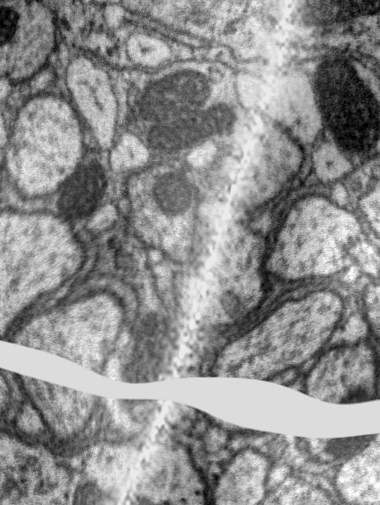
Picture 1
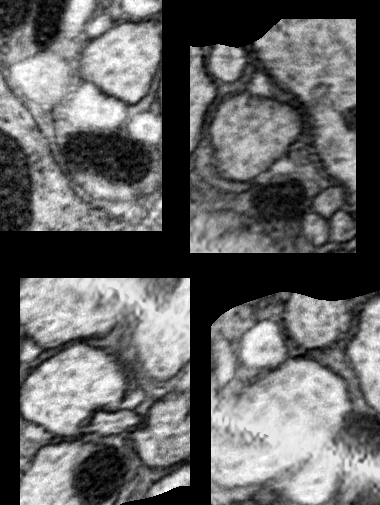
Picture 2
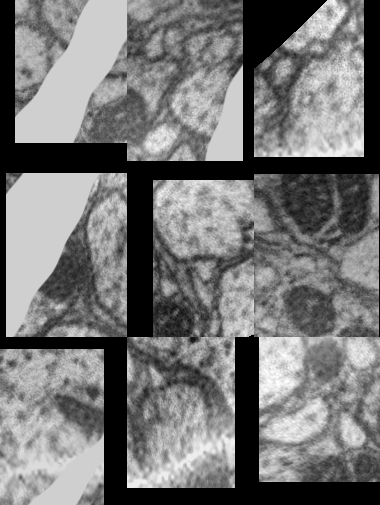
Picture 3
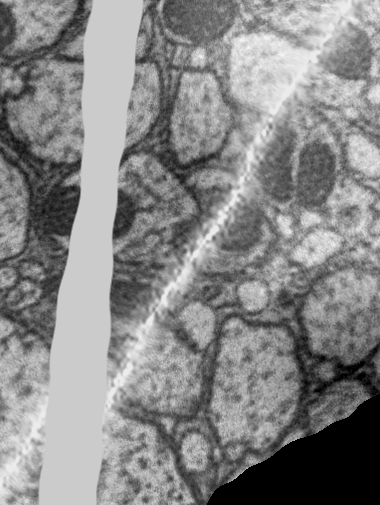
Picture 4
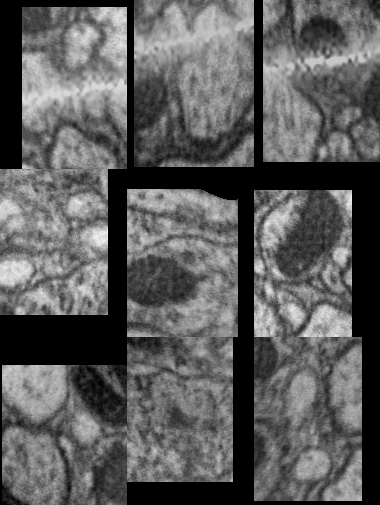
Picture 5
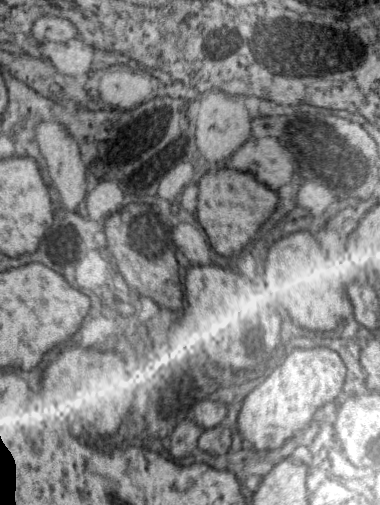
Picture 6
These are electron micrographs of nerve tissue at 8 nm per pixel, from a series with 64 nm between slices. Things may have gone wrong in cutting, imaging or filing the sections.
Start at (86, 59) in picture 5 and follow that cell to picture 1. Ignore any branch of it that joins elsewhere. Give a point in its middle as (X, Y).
(367, 254)

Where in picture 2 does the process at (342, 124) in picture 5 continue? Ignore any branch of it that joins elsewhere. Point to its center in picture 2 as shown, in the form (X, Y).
(315, 228)

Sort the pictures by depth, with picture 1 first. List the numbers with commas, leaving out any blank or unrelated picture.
1, 2, 6, 3, 4, 5

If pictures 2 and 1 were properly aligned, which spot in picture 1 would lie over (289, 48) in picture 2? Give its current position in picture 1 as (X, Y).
(7, 467)

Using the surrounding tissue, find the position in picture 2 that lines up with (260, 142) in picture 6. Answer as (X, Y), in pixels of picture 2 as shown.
(79, 109)

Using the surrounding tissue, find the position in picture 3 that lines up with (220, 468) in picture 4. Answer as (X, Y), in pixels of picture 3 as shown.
(356, 25)

